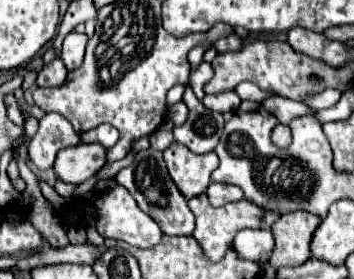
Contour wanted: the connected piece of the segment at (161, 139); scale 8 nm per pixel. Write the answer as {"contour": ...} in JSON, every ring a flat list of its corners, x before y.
{"contour":[[156,131,154,135,150,135,150,147,163,152,170,143,174,141,174,135,170,131]]}

